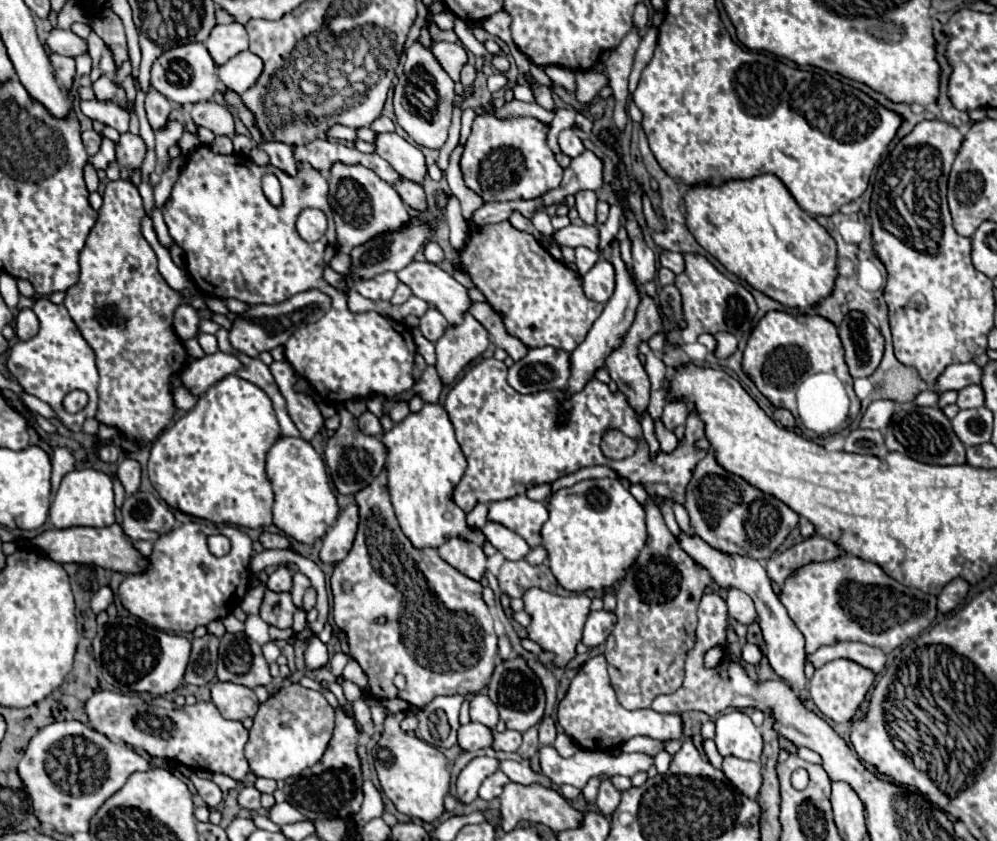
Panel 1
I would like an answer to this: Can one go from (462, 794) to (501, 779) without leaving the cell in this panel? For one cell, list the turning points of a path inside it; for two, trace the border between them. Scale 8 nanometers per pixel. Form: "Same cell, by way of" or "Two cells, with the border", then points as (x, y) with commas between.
Two cells, with the border (478, 796), (483, 780), (499, 770)

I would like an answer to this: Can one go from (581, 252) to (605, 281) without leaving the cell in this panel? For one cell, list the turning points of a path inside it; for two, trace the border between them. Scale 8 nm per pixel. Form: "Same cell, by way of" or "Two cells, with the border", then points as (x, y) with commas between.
Two cells, with the border (579, 276), (584, 276), (585, 274), (587, 274), (587, 272), (589, 272), (589, 270), (591, 270), (591, 268), (593, 268), (593, 266), (601, 258)

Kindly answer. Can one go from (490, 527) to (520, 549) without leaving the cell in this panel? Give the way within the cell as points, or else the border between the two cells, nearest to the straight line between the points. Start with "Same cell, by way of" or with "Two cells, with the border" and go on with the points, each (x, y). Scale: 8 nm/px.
Same cell, by way of (503, 539)

